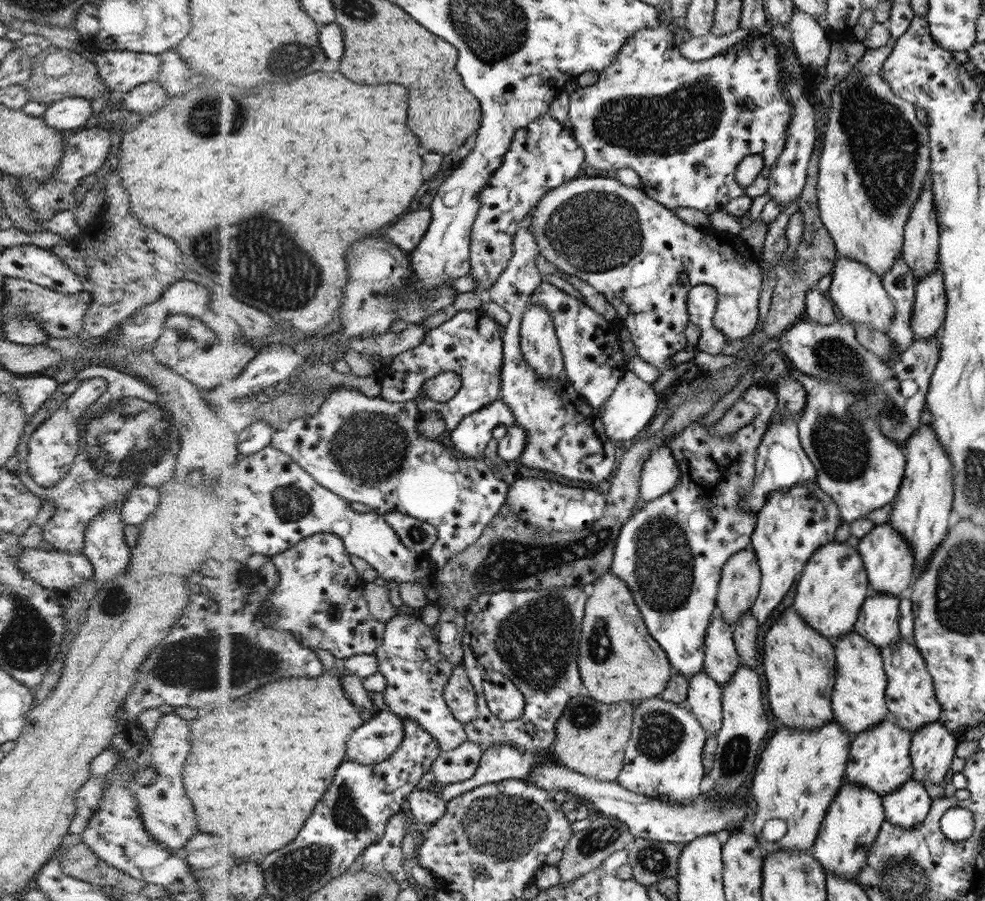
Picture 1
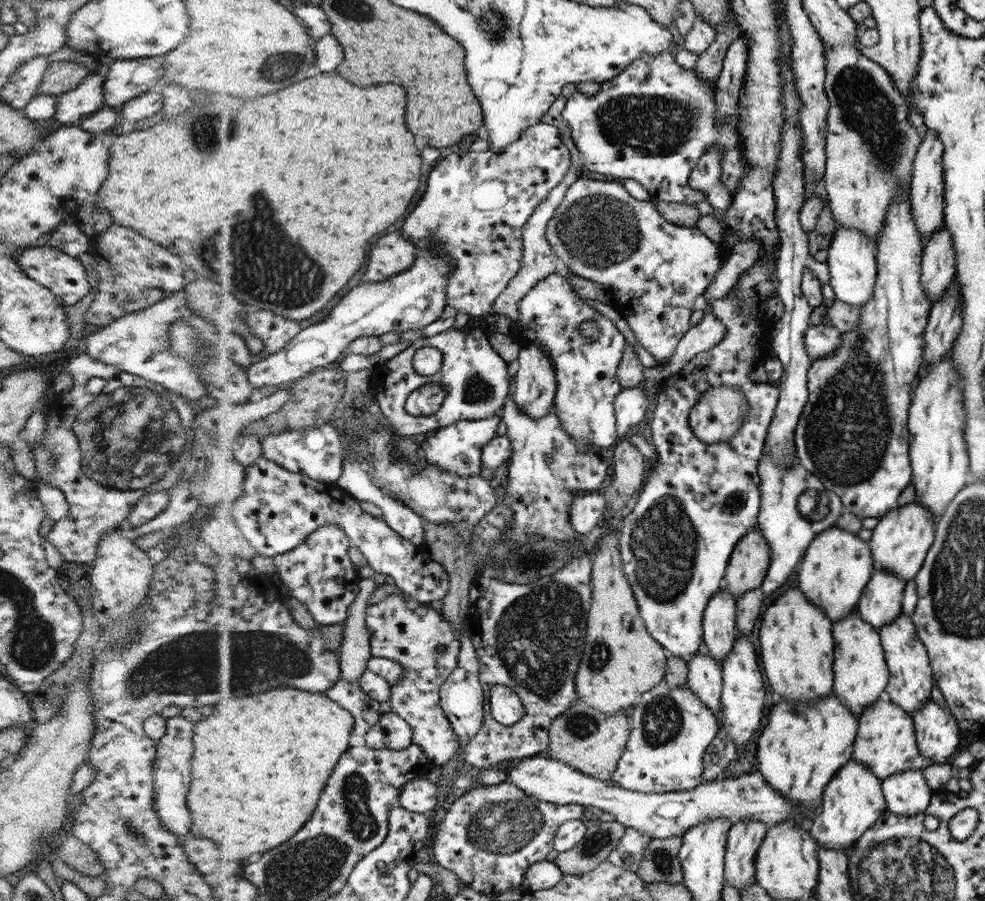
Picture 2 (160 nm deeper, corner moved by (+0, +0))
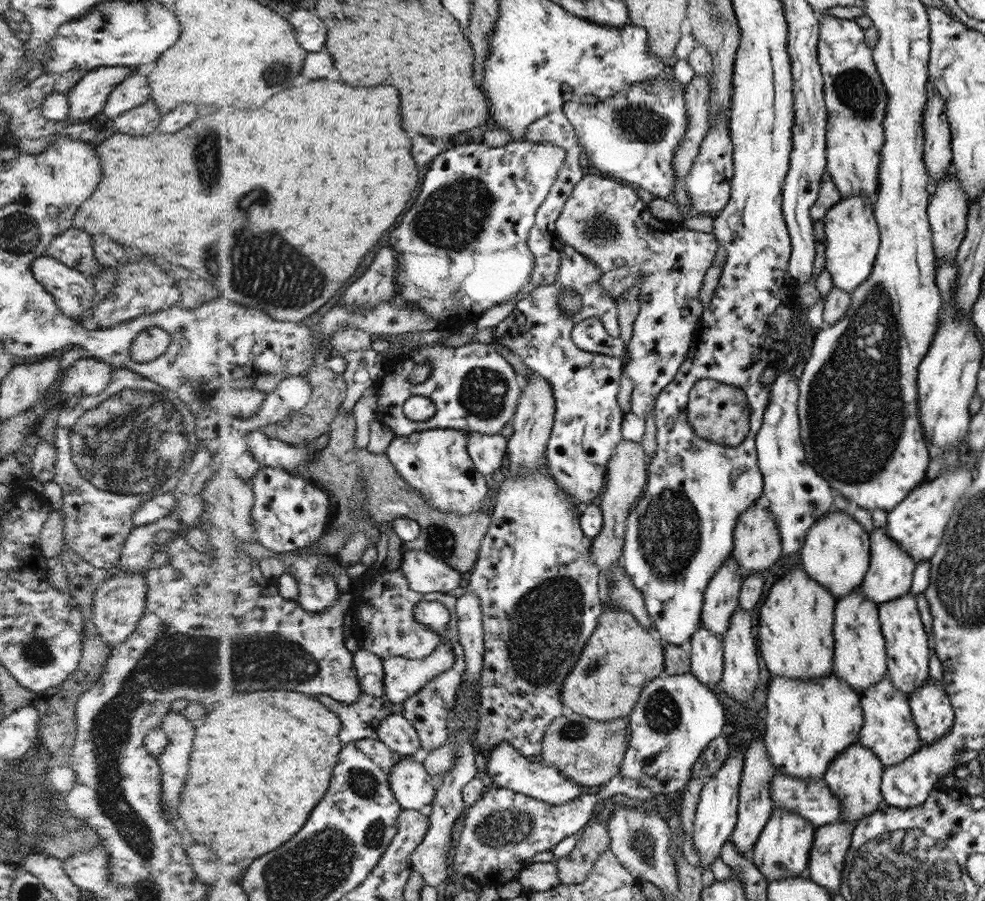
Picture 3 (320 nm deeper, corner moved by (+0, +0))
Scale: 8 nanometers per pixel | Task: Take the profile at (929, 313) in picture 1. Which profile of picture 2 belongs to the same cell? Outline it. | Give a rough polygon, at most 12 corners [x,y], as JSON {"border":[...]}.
{"border":[[935,230],[922,256],[922,286],[934,304],[954,280],[951,232]]}

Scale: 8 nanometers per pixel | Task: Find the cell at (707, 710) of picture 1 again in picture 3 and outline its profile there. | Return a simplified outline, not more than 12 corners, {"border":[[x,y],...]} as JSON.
{"border":[[703,622],[687,649],[692,676],[723,679],[722,641]]}

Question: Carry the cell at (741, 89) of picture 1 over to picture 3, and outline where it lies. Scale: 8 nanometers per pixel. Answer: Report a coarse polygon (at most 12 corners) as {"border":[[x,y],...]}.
{"border":[[675,79],[563,103],[586,163],[676,193],[691,128]]}

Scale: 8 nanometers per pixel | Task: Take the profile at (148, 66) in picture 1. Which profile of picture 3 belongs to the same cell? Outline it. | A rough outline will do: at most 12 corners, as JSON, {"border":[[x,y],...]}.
{"border":[[131,74],[101,111],[112,121],[149,99],[148,77]]}

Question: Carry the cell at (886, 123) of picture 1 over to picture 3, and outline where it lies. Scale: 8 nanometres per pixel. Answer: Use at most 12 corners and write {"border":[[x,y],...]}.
{"border":[[818,12],[827,172],[878,194],[888,97],[854,20]]}

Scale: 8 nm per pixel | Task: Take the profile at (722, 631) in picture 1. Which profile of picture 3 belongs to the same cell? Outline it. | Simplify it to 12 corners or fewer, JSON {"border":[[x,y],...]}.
{"border":[[732,554],[708,584],[702,622],[721,641],[739,609],[743,577]]}

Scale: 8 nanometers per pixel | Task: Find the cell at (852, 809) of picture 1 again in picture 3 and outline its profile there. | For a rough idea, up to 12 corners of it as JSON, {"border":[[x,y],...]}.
{"border":[[852,744],[823,776],[843,806],[858,822],[884,806],[885,766]]}

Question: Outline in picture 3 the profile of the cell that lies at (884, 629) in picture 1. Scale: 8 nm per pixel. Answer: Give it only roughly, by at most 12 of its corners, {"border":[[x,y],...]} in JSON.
{"border":[[871,534],[871,566],[861,590],[872,604],[911,591],[911,553],[888,536]]}

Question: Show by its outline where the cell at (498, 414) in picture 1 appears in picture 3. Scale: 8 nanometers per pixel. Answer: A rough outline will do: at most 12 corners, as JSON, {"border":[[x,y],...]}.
{"border":[[467,429],[397,435],[387,452],[434,508],[464,516],[488,486]]}

